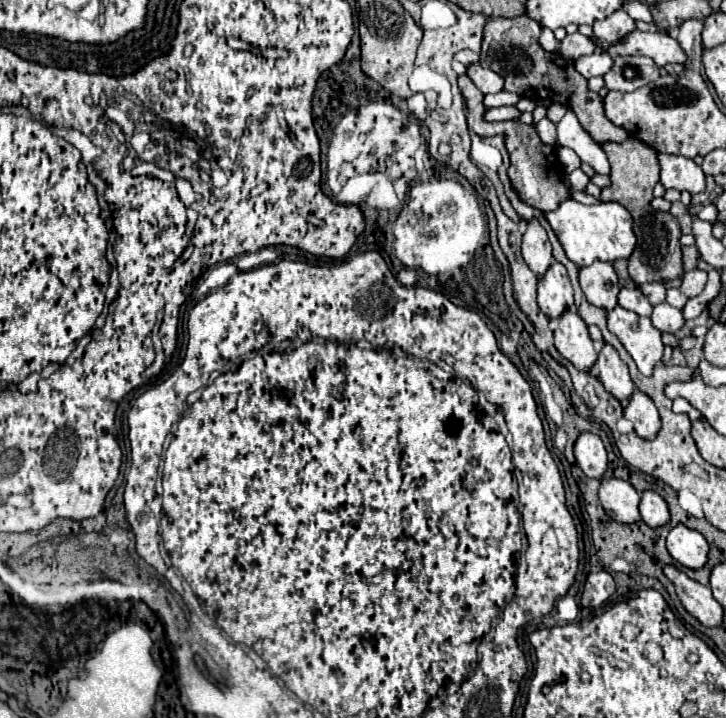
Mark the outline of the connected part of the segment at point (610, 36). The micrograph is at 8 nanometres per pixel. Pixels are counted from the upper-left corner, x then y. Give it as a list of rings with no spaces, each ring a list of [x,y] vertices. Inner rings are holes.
[[[620,8],[614,14],[606,16],[604,20],[594,22],[594,36],[598,36],[598,40],[602,40],[602,44],[606,46],[612,44],[614,40],[620,40],[622,36],[626,36],[626,32],[632,32],[634,28],[636,28],[634,18],[630,18],[628,12]]]

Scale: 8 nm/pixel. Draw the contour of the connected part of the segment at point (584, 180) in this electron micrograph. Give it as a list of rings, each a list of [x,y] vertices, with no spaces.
[[[576,168],[574,172],[570,172],[570,174],[568,174],[568,180],[570,180],[570,186],[572,186],[574,190],[584,190],[586,184],[590,182],[590,178],[582,172],[582,168]]]

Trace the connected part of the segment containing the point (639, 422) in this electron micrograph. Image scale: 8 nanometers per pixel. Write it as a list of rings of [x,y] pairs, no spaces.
[[[634,390],[634,396],[624,404],[624,418],[632,420],[636,434],[644,440],[654,440],[662,428],[658,408],[640,390]]]

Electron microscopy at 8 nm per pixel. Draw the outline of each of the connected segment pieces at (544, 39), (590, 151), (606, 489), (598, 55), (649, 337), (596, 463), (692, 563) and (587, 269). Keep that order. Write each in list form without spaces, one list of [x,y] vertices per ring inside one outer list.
[[[548,28],[542,30],[538,42],[540,42],[540,46],[542,46],[546,52],[556,52],[556,50],[560,48],[560,42],[554,38],[554,34],[552,34]]]
[[[568,110],[566,116],[556,126],[558,126],[558,142],[560,142],[560,146],[572,148],[580,156],[580,160],[588,162],[596,172],[600,172],[600,174],[610,172],[608,158],[602,152],[600,144],[596,144],[590,138],[590,134],[582,128],[582,124],[578,122],[578,118],[576,118],[576,114],[572,110]]]
[[[604,478],[598,496],[612,520],[620,524],[634,524],[640,520],[640,494],[626,480]]]
[[[594,52],[590,56],[580,56],[574,62],[574,68],[584,76],[584,78],[592,78],[592,76],[604,76],[610,68],[612,68],[612,58],[606,52]]]
[[[622,306],[608,312],[608,330],[622,342],[644,376],[652,374],[654,364],[662,358],[664,344],[660,332],[648,316],[638,316]]]
[[[592,432],[580,434],[574,444],[574,456],[576,456],[576,464],[582,468],[582,472],[588,478],[598,478],[598,480],[604,478],[608,470],[608,456],[600,436]]]
[[[682,524],[674,526],[666,538],[666,548],[670,552],[670,556],[682,564],[684,568],[692,568],[692,570],[702,570],[708,562],[708,542],[706,538],[696,532],[690,530]]]
[[[596,260],[594,264],[580,268],[578,280],[580,280],[580,288],[586,294],[590,304],[604,308],[604,310],[610,310],[616,306],[618,276],[610,262]]]

